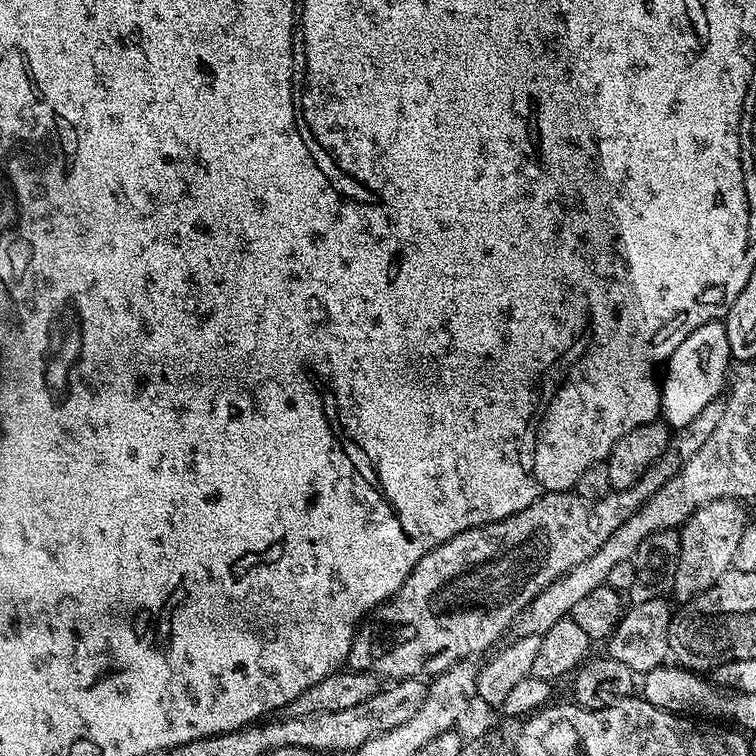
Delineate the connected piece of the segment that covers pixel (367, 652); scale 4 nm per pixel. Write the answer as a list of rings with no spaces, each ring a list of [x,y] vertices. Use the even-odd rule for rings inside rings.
[[[715,400],[708,403],[687,426],[675,429],[658,462],[653,462],[646,469],[646,474],[642,474],[642,478],[638,478],[638,482],[626,490],[611,491],[606,498],[591,503],[578,498],[575,491],[547,492],[526,506],[526,510],[505,520],[495,520],[492,524],[466,530],[427,552],[418,566],[414,566],[399,591],[369,612],[357,627],[356,638],[346,661],[347,667],[354,672],[370,672],[388,682],[435,678],[447,668],[476,658],[472,656],[486,651],[491,644],[499,645],[500,635],[511,629],[522,610],[526,610],[526,606],[530,606],[530,602],[534,602],[534,598],[538,598],[546,586],[593,556],[602,542],[606,542],[614,530],[626,522],[626,518],[654,498],[654,494],[658,494],[658,490],[662,490],[662,486],[666,486],[666,482],[670,482],[670,478],[674,478],[674,474],[678,474],[678,470],[682,470],[686,462],[694,458],[694,454],[698,454],[699,448],[710,439],[710,434],[714,434],[725,410],[724,400]]]

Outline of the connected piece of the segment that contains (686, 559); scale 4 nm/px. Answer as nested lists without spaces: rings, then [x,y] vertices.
[[[715,500],[699,508],[679,529],[680,553],[671,595],[677,601],[692,600],[698,594],[710,590],[722,574],[731,570],[743,528],[750,523],[744,513],[745,505],[739,500]]]

